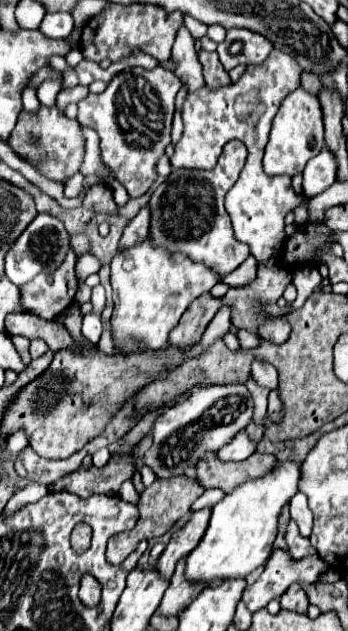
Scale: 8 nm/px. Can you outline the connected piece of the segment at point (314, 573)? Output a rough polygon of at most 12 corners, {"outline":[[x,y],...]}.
{"outline":[[274,550],[260,578],[244,590],[250,612],[266,608],[294,582],[316,582],[320,556],[294,560]]}

